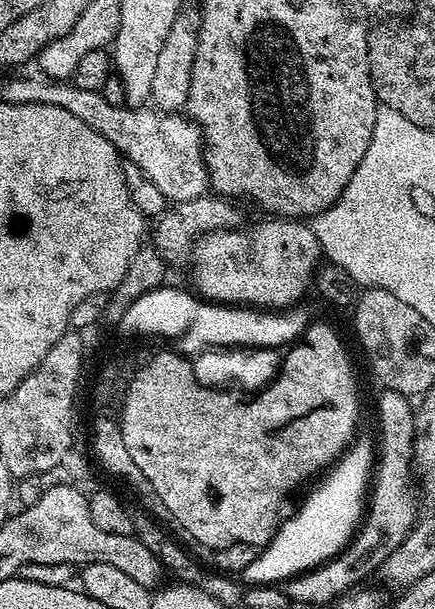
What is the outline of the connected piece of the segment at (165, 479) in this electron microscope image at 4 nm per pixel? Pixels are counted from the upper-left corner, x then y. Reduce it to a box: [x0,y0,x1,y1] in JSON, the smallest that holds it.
[124,323,360,551]

